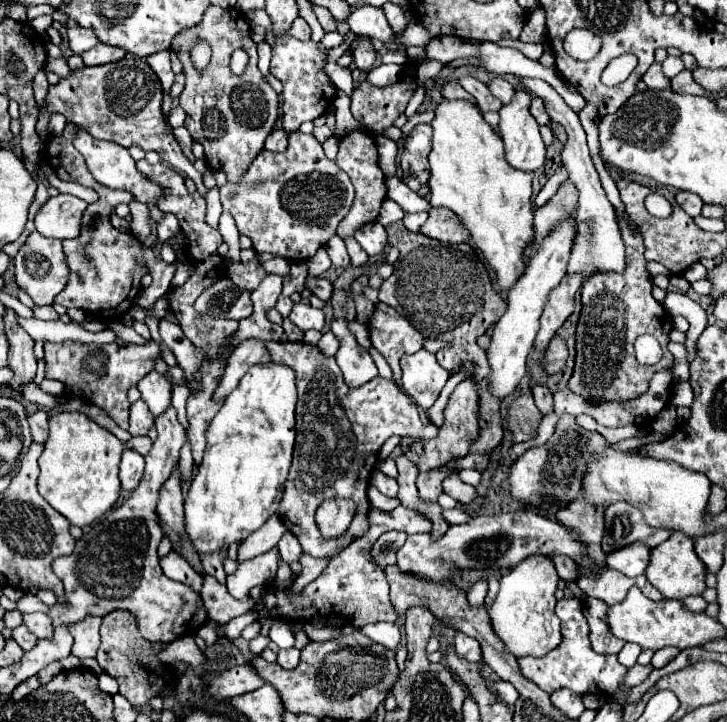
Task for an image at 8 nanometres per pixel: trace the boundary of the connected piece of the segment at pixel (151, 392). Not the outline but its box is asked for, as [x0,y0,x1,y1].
[137,370,171,416]

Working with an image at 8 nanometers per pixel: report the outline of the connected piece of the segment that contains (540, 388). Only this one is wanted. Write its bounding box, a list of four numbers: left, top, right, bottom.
[531,384,549,414]

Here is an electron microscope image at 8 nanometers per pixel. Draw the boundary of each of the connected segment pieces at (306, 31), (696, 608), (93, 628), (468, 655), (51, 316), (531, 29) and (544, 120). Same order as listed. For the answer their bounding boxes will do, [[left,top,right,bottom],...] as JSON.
[[289,16,311,40],[681,596,707,614],[69,616,101,660],[455,634,481,662],[33,305,59,320],[519,6,547,43],[531,98,549,126]]

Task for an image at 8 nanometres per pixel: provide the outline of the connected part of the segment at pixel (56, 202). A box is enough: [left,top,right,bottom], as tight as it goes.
[35,194,87,238]

